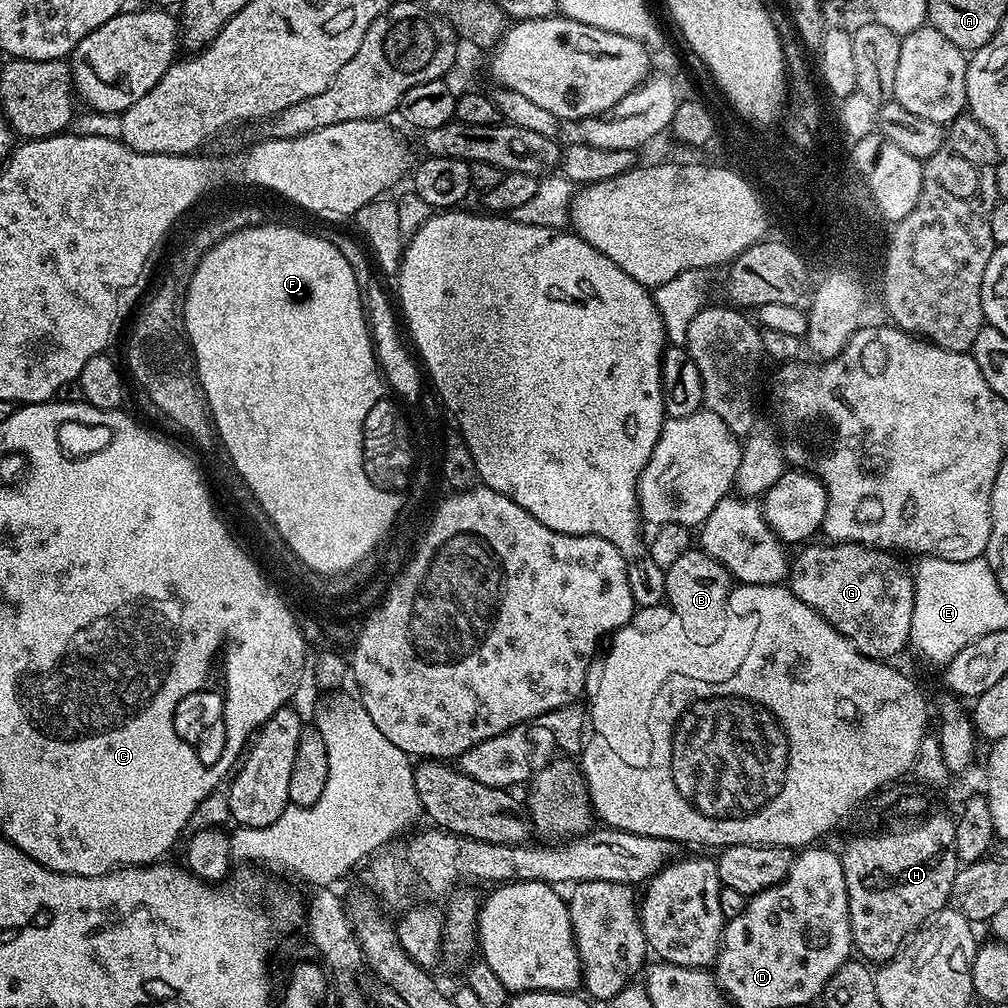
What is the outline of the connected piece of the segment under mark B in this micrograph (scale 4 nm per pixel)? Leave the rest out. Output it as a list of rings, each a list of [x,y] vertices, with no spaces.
[[[690,550],[682,554],[682,558],[676,559],[674,566],[667,568],[665,574],[667,607],[678,614],[682,630],[686,630],[686,634],[693,638],[718,638],[724,633],[733,587],[734,581],[726,566],[702,550]]]

